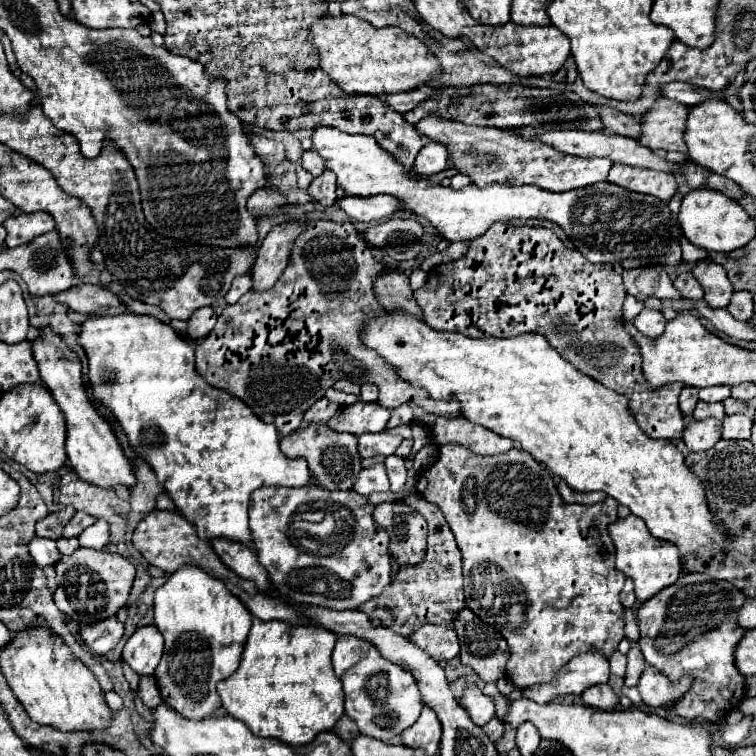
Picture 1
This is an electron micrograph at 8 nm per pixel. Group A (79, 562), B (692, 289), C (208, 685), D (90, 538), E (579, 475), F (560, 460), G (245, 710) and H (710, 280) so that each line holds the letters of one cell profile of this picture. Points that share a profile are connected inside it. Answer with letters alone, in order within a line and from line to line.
A
B
C
D
E F
G
H

